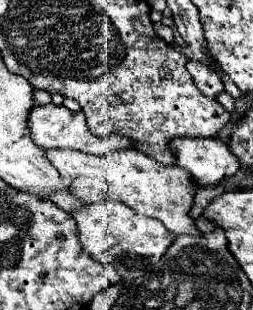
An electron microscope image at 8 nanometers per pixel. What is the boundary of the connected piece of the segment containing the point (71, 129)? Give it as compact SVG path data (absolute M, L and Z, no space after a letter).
M54 103L44 105L44 107L32 107L32 111L28 115L28 127L30 127L32 141L40 149L76 149L76 151L90 153L90 155L102 155L112 149L130 149L132 147L132 141L126 137L112 135L108 139L100 139L100 137L90 135L90 131L86 129L86 119L84 119L82 111L72 113L66 107L62 107L62 105L58 107Z

